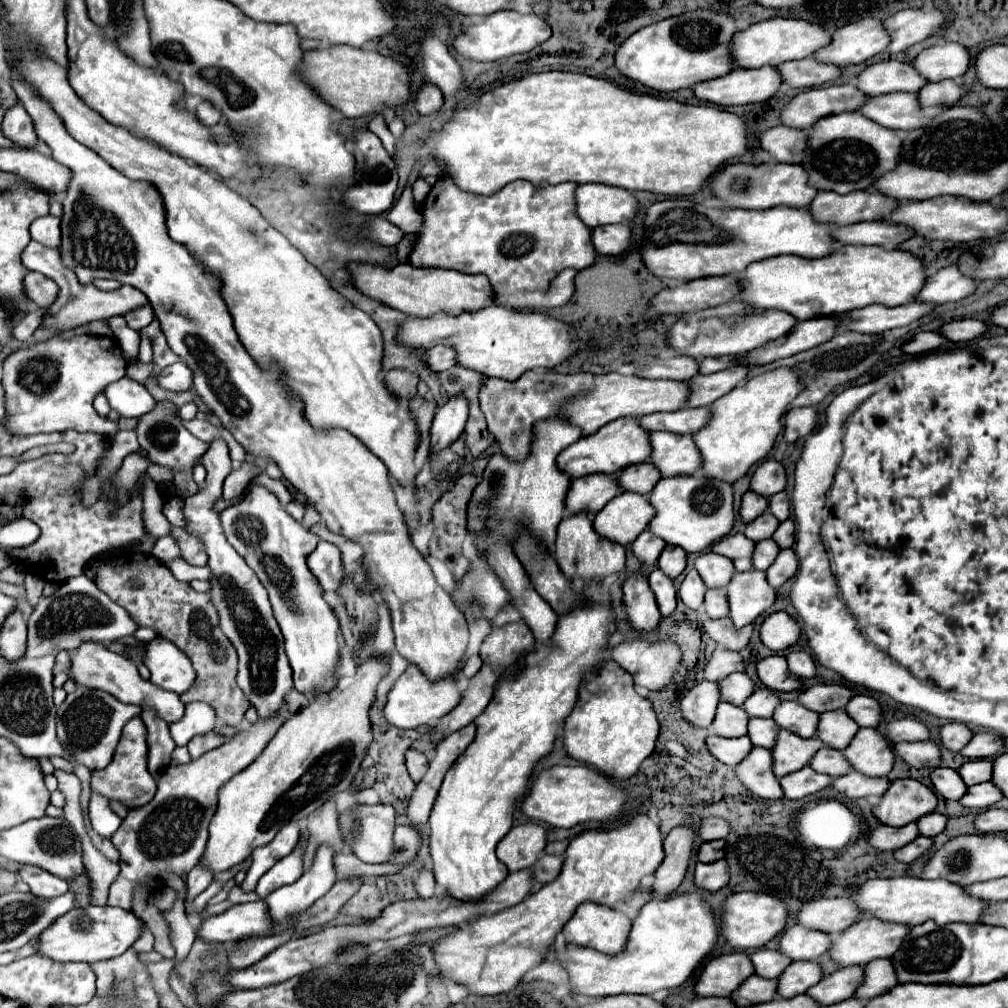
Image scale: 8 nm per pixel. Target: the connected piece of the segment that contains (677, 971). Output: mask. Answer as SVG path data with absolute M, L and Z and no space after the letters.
M680 893L668 899L648 901L628 937L624 953L608 957L586 947L566 945L560 955L574 993L588 997L610 997L620 994L650 995L660 989L680 987L696 965L714 949L718 925L712 907L700 893Z

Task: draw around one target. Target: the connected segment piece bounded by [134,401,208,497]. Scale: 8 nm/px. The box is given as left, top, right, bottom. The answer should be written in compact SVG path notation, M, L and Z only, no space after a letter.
M160 401L156 403L156 407L148 413L144 413L142 417L138 417L136 423L136 435L138 435L138 443L144 451L148 451L148 457L158 463L158 465L168 465L176 471L174 475L174 483L178 487L178 491L186 497L186 495L194 495L198 491L198 485L192 481L192 463L196 459L202 457L202 453L206 451L208 443L202 443L200 439L196 439L184 425L182 419L178 415L178 407L172 401Z

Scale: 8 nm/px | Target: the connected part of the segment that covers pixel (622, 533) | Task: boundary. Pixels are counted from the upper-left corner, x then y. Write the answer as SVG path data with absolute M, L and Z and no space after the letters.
M624 491L596 513L594 529L602 537L628 545L632 539L636 539L636 535L640 535L640 531L648 527L654 515L656 509L652 507L650 499L634 491Z

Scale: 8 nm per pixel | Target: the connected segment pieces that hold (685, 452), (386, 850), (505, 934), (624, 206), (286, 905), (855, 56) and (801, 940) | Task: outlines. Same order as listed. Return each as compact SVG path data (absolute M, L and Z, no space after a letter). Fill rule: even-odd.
M652 433L652 463L662 471L662 477L672 475L692 475L702 467L702 455L692 439L692 435L676 435L676 433Z
M352 805L340 815L340 827L352 853L366 863L388 863L394 859L394 809L390 805ZM358 819L360 833L350 837L348 831Z
M636 815L620 829L586 831L570 841L560 875L528 895L522 903L494 915L484 915L462 925L456 933L434 945L432 973L448 971L452 979L476 995L500 995L512 991L522 977L540 965L554 945L554 937L562 931L576 907L592 901L616 909L626 897L638 889L640 879L652 875L662 863L662 833L648 815Z
M586 183L576 187L576 215L588 227L628 223L638 213L638 199L624 187Z
M320 845L314 855L312 867L298 881L280 887L264 901L268 903L270 915L276 921L282 921L292 913L306 911L316 899L330 891L336 879L338 875L334 869L334 849L330 845Z
M858 19L834 31L832 43L822 47L816 57L824 63L834 65L856 65L864 63L866 59L886 51L890 41L888 31L880 19Z
M792 925L784 931L780 939L780 951L792 961L818 959L832 945L832 935L816 929L806 929L802 925Z

